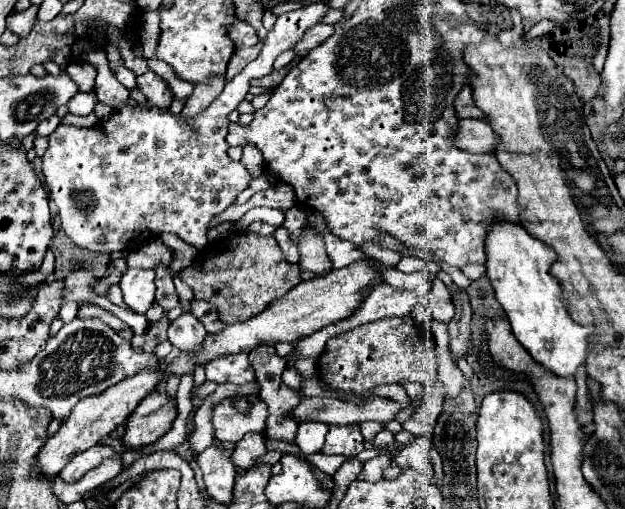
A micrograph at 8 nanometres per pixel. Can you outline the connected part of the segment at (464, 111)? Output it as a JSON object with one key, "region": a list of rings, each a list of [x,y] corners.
{"region":[[[463,86],[461,92],[455,96],[453,100],[453,106],[455,106],[455,116],[459,118],[483,118],[483,112],[479,112],[479,108],[473,104],[473,98],[471,98],[471,88],[469,86]]]}

